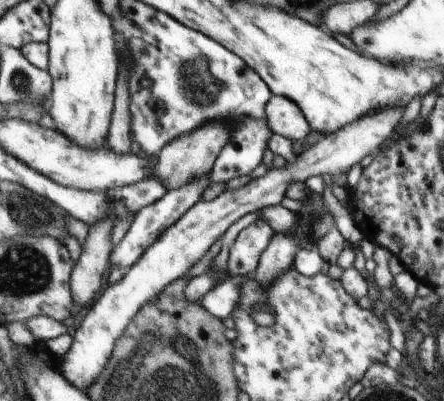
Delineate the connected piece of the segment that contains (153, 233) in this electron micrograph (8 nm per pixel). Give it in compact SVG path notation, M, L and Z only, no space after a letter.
M210 175L200 176L198 180L192 180L190 184L184 184L182 188L176 188L176 190L167 190L164 196L160 200L153 202L142 208L136 213L136 217L130 229L126 232L122 241L118 242L114 246L114 250L110 252L110 269L112 268L126 268L131 267L141 256L162 236L163 232L166 232L167 228L170 228L173 224L176 224L192 206L194 206L200 200L203 200L202 194L204 190L211 185Z

